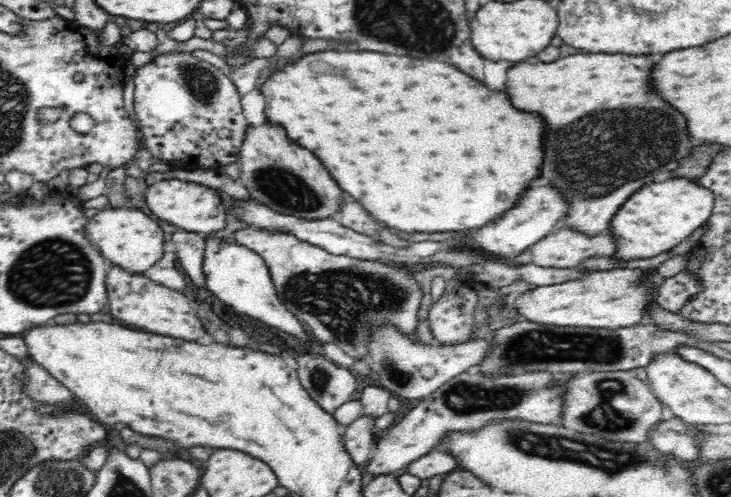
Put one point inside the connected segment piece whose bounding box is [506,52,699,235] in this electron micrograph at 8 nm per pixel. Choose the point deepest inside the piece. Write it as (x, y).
(600, 157)

